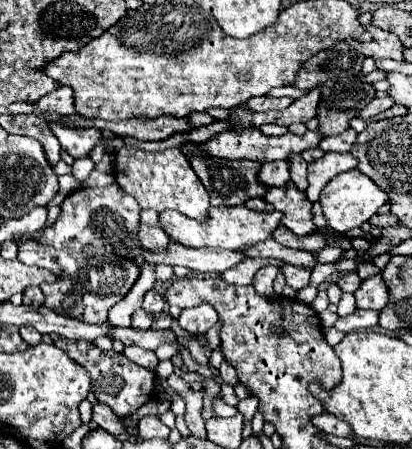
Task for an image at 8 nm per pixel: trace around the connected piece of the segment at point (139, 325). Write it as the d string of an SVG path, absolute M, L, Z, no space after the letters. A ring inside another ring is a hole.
M139 309L139 311L133 313L133 317L131 317L131 327L133 327L133 329L147 331L151 325L153 325L153 315L151 315L151 313L147 313L147 311L143 311L143 309Z

